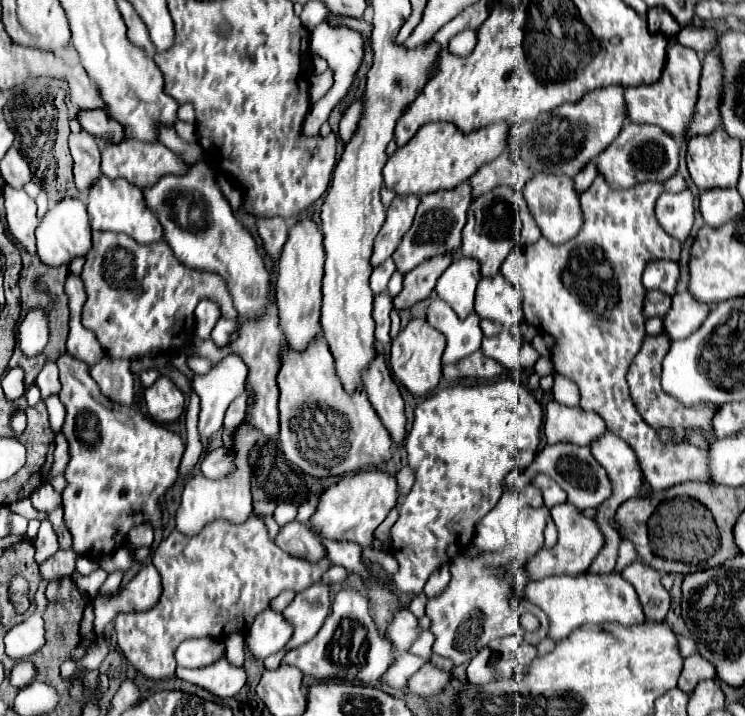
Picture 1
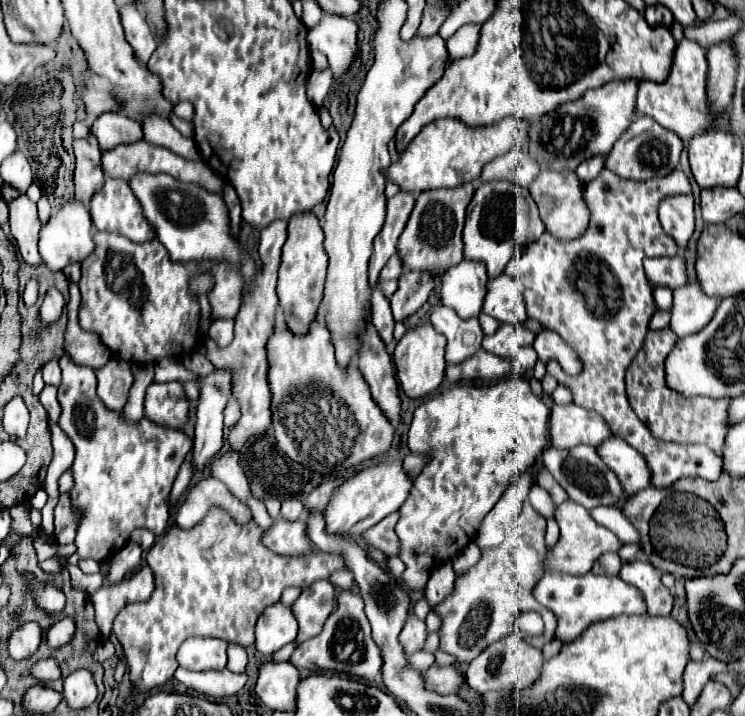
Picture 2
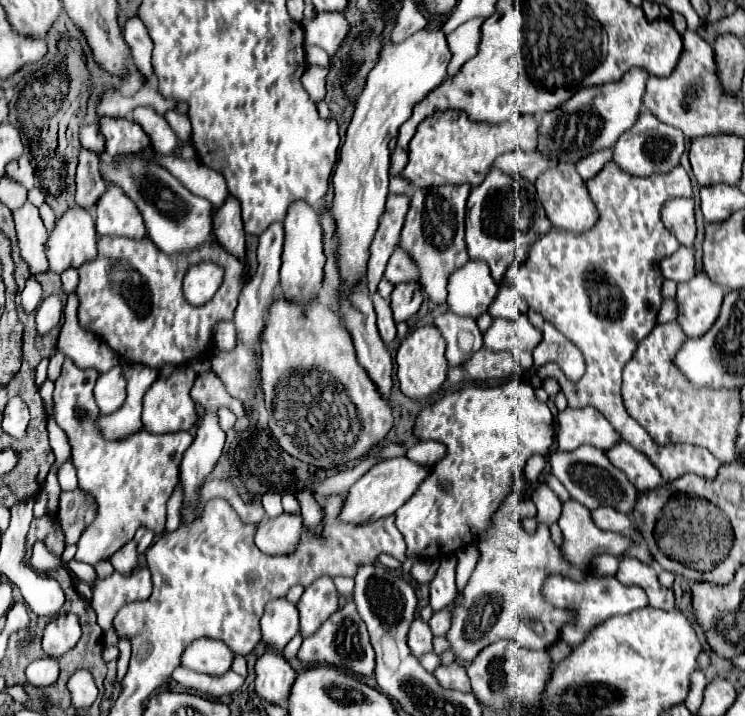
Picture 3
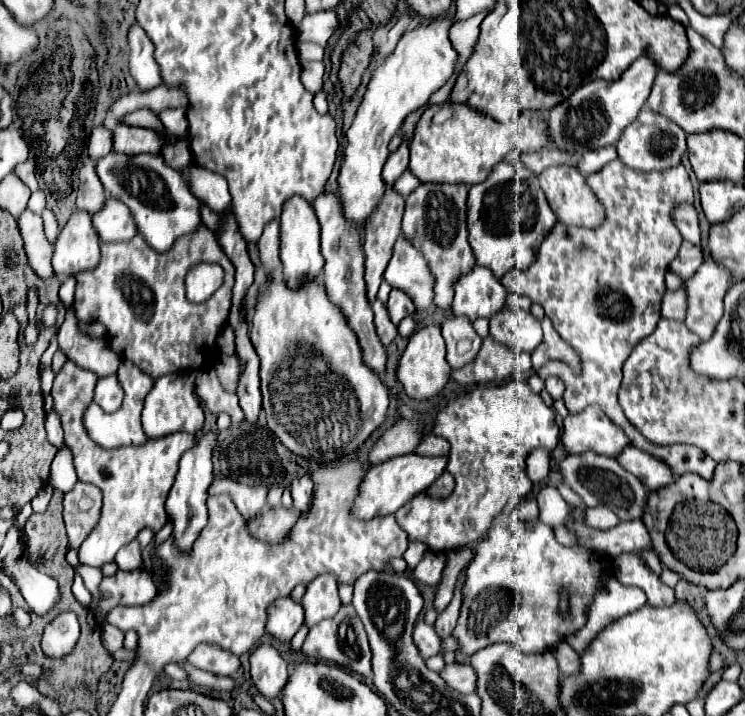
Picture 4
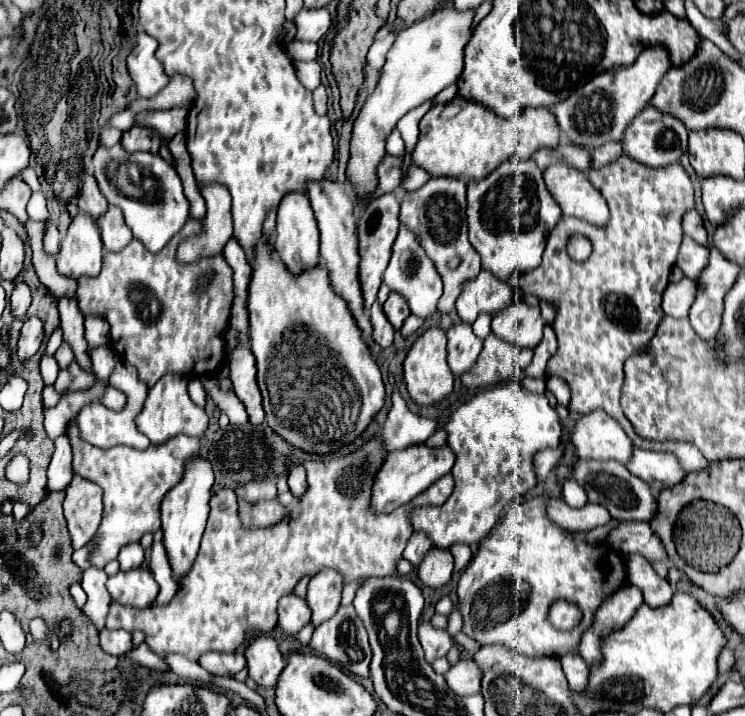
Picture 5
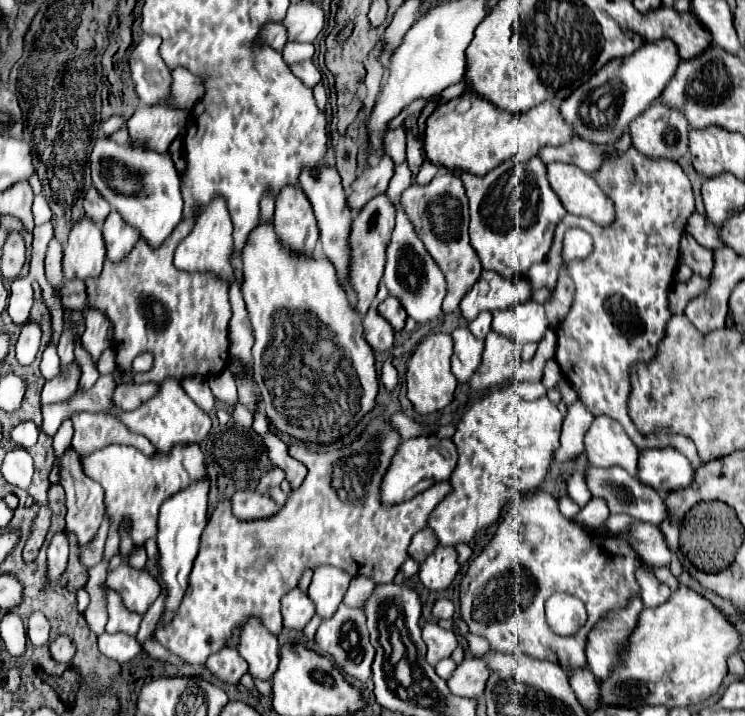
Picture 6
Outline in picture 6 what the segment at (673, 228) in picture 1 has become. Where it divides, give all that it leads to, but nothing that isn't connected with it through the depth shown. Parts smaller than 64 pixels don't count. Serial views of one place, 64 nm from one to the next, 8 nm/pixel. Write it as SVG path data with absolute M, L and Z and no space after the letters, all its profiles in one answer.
M692 214L688 218L686 232L690 232L702 246L708 246L710 250L716 250L716 248L722 248L724 246L722 238L720 238L720 226L712 224L702 214Z

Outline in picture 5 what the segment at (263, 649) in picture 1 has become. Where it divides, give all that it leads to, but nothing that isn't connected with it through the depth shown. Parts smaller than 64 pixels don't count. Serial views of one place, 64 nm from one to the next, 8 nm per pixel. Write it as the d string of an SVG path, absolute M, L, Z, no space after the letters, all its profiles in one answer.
M294 592L286 594L278 602L278 628L284 634L298 634L312 618L312 610L304 598Z

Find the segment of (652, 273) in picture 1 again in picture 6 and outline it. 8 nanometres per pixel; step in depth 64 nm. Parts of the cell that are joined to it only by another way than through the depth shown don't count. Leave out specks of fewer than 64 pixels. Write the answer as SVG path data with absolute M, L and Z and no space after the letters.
M684 234L684 238L680 240L680 260L690 266L694 274L710 278L714 268L714 254L712 250L700 246L690 234Z

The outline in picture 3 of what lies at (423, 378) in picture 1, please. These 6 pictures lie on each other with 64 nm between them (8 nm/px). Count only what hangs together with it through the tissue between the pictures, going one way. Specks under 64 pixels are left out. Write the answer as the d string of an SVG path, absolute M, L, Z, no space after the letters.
M420 326L406 336L396 356L396 362L398 362L396 376L400 380L400 390L404 396L422 400L440 390L448 372L448 360L444 358L444 350L446 350L446 342L436 326Z

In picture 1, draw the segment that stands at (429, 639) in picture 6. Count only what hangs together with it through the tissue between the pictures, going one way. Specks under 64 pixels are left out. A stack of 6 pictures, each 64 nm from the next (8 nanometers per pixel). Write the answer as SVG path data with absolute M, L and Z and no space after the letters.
M402 608L400 614L396 614L396 622L392 622L388 628L388 634L398 652L408 652L414 640L420 636L418 618L408 608Z

